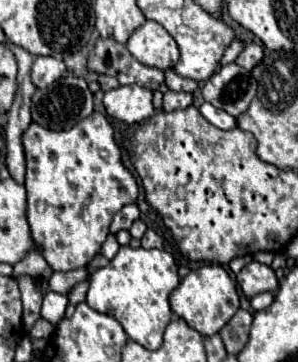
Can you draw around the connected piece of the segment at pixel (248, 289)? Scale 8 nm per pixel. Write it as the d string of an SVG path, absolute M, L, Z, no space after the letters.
M251 261L247 267L241 269L241 273L237 275L237 283L241 285L247 299L255 297L257 293L265 293L265 291L275 293L277 291L275 271L257 261Z

